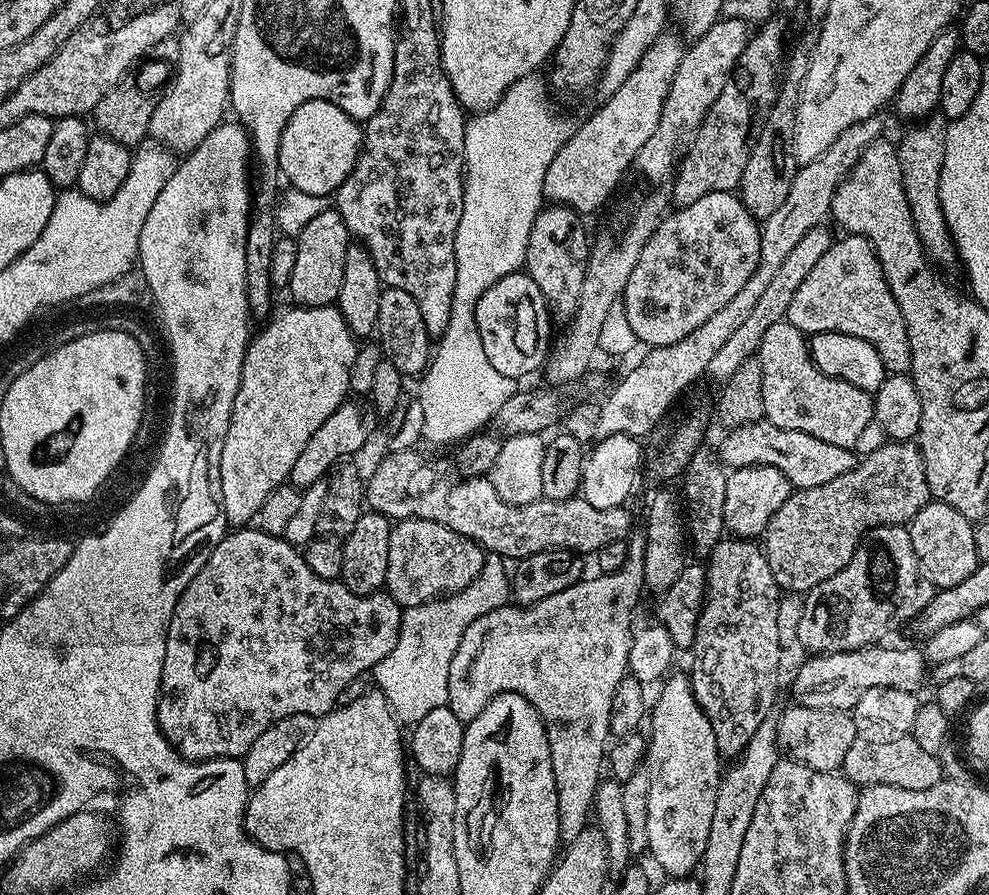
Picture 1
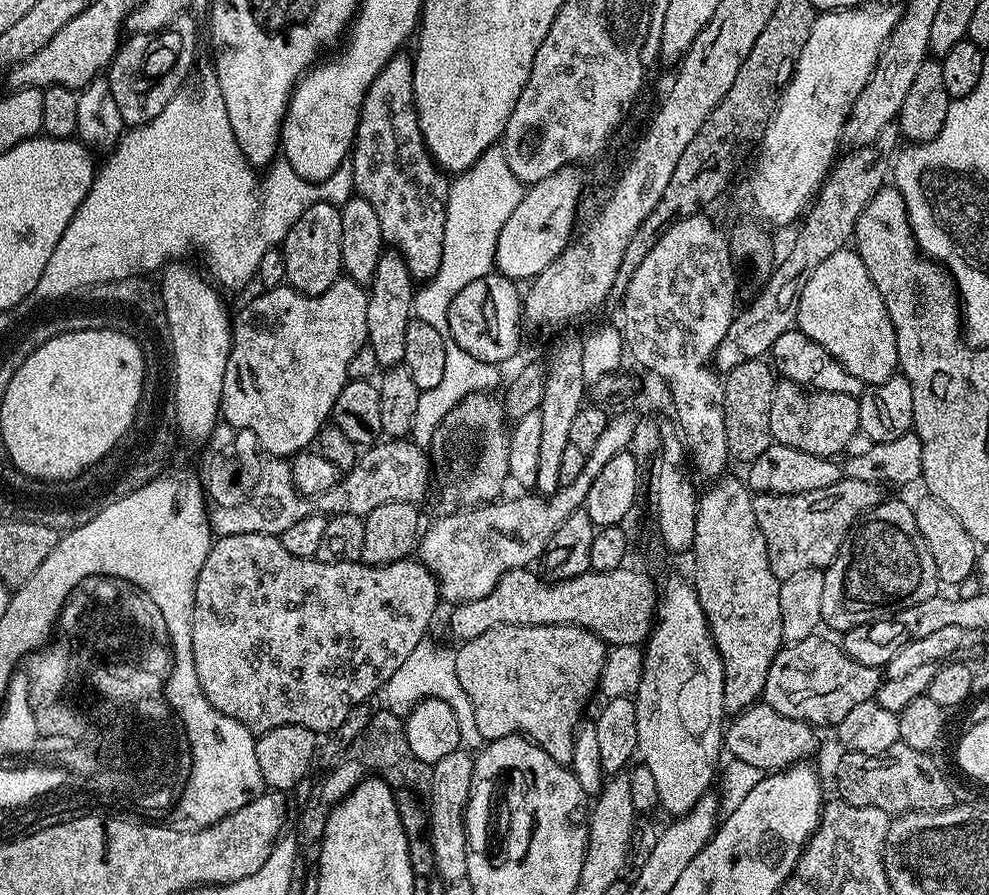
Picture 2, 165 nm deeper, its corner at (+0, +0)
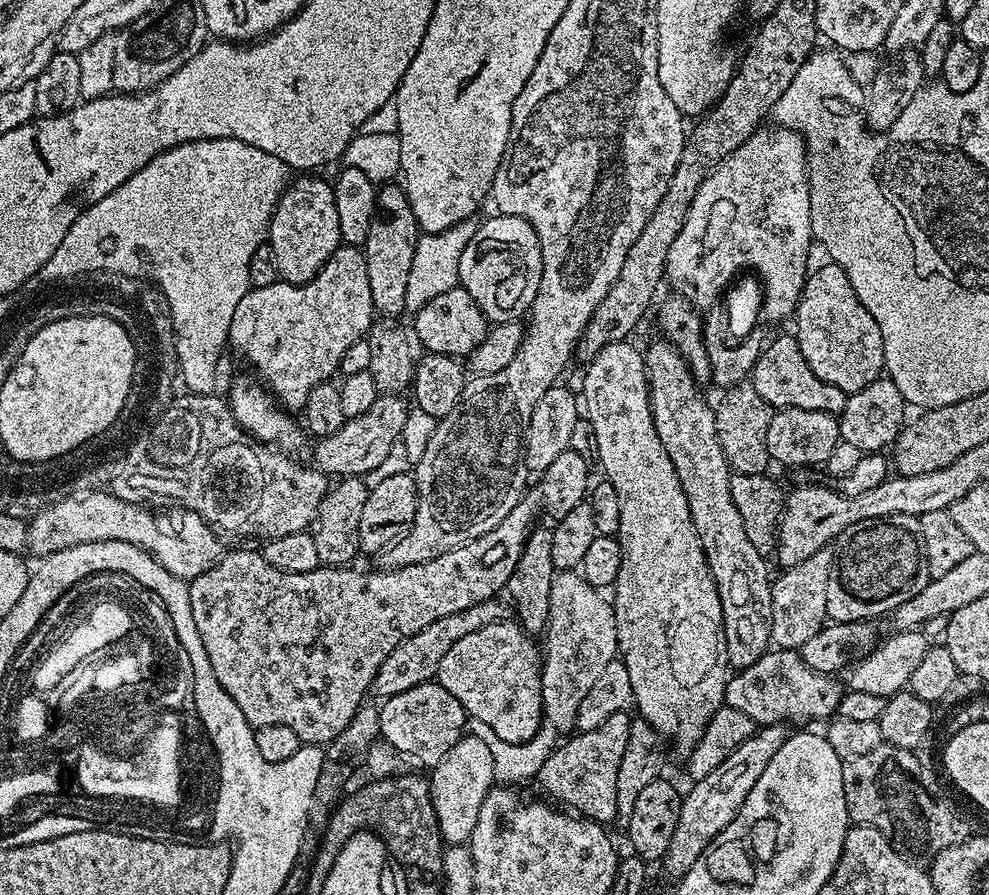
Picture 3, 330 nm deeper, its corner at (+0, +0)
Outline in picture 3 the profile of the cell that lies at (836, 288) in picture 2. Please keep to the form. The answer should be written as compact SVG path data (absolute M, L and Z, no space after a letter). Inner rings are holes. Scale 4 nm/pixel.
M824 262L820 269L809 271L808 280L800 295L800 301L794 313L796 329L794 335L802 350L802 358L806 358L806 366L822 378L822 382L830 382L830 386L838 386L838 390L849 394L870 386L870 382L881 379L884 372L884 347L882 346L882 330L878 330L878 322L862 302L858 302L858 294L854 294L854 286L850 286L850 278L846 278L846 270L837 264Z

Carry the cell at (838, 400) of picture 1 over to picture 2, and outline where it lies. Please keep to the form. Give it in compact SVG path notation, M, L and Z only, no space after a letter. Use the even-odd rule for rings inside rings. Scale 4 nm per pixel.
M783 378L775 381L769 412L769 432L775 443L794 446L794 450L802 450L806 454L836 458L839 457L839 452L843 453L847 449L850 438L854 438L854 434L858 431L860 431L860 402L857 397L837 392L809 390L793 380Z

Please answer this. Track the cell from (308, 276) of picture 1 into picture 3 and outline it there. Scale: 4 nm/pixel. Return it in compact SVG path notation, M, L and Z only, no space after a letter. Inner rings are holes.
M300 174L296 181L289 183L284 189L284 193L280 195L280 199L276 202L276 209L272 215L272 221L268 227L267 246L274 254L274 262L276 263L277 277L285 284L305 284L313 280L316 275L322 270L322 266L326 266L326 262L334 254L334 250L341 247L340 231L338 230L338 206L334 206L334 194L332 193L332 184L329 181L319 180L319 175L316 174Z

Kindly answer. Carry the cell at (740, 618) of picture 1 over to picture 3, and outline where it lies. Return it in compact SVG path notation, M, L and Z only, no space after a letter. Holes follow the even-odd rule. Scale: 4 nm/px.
M657 338L647 349L643 349L644 369L648 375L648 397L652 407L654 426L658 430L658 438L662 438L662 446L666 446L666 454L670 454L670 462L674 462L674 470L686 494L690 506L690 518L694 522L694 530L702 542L702 550L706 554L706 562L712 571L724 614L724 637L728 650L728 662L733 669L741 670L758 662L772 644L772 580L768 576L768 568L764 565L765 557L754 550L754 542L746 538L746 526L742 526L742 514L738 514L738 506L734 506L734 498L730 494L730 482L733 473L730 471L726 454L719 444L718 432L715 429L715 414L711 403L704 401L700 393L701 385L688 367L687 362L678 353L674 345L664 338Z

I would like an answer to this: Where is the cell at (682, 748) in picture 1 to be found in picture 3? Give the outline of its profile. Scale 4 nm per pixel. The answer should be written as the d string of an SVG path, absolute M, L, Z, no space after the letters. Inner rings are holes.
M621 342L606 346L597 354L593 360L587 361L588 368L582 372L584 388L582 391L582 408L586 413L586 420L592 423L590 435L598 438L598 454L596 460L604 467L603 479L614 486L614 491L618 494L618 539L622 546L622 570L618 570L618 578L614 585L616 597L611 597L610 603L614 610L616 619L616 633L618 642L616 650L618 659L626 666L630 673L630 686L632 687L632 699L635 711L650 724L655 732L659 732L665 741L670 742L678 751L684 754L691 753L696 747L710 718L722 707L724 701L724 691L730 677L730 665L728 662L728 650L726 638L724 637L724 614L722 612L722 602L718 586L712 577L710 566L706 562L706 554L702 550L702 542L694 530L694 522L690 518L690 506L686 500L686 494L682 488L682 482L678 480L678 474L674 470L674 462L670 462L670 454L666 454L666 446L662 446L662 438L658 438L658 430L654 426L652 417L652 407L648 397L648 375L644 369L644 358L641 349L635 348L632 342Z

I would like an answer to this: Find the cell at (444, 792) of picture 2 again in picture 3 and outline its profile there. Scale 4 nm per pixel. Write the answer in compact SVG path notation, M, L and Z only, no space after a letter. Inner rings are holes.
M467 734L431 769L430 783L434 812L445 845L468 844L478 822L482 802L490 795L496 775L494 757L483 742Z

